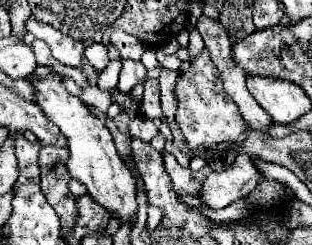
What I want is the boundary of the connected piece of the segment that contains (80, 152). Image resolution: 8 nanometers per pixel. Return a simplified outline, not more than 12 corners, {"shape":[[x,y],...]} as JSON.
{"shape":[[57,73],[35,103],[69,141],[67,171],[133,227],[135,179],[109,129]]}

